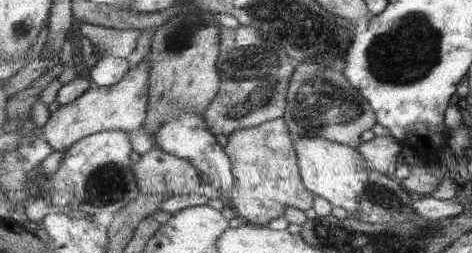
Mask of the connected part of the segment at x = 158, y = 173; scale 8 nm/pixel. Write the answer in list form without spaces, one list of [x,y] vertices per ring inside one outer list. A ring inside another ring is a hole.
[[[153,148],[142,154],[141,160],[134,164],[134,171],[138,178],[138,185],[142,193],[167,192],[170,196],[186,194],[202,194],[209,198],[221,198],[223,193],[215,186],[204,181],[197,167],[187,159],[179,158],[163,149]]]

